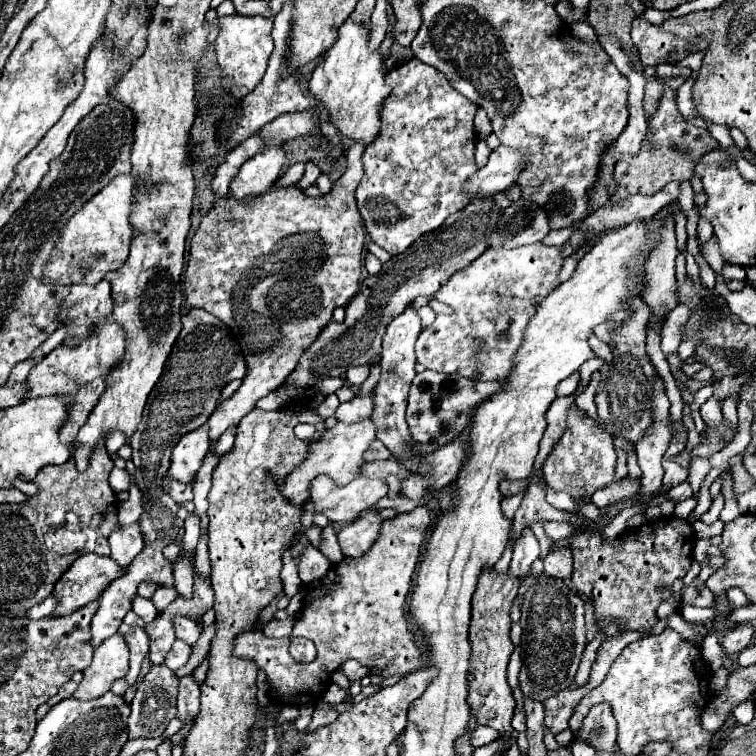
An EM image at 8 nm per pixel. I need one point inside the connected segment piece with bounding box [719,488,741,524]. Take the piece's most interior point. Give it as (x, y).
(731, 510)

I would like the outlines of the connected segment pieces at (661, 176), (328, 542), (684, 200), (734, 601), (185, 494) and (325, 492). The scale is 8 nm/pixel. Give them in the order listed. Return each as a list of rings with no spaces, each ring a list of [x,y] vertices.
[[[667,88],[661,98],[659,106],[647,118],[649,132],[643,136],[641,150],[637,156],[621,156],[615,164],[615,182],[617,188],[611,194],[611,202],[621,204],[625,198],[633,194],[655,194],[665,184],[673,180],[691,180],[695,164],[709,152],[715,150],[715,140],[705,128],[697,128],[689,124],[681,112],[677,110],[677,90]]]
[[[325,526],[323,528],[323,544],[321,544],[321,552],[333,562],[337,564],[339,560],[343,560],[343,552],[339,548],[339,542],[337,542],[337,534],[331,526]]]
[[[683,182],[683,184],[681,184],[679,206],[681,206],[681,212],[683,212],[685,216],[687,216],[689,210],[695,206],[695,202],[693,202],[693,190],[691,190],[691,184],[689,184],[689,182]]]
[[[731,588],[726,593],[727,600],[735,607],[743,607],[749,604],[744,592],[739,588]]]
[[[169,480],[169,484],[167,484],[167,492],[171,494],[171,498],[177,502],[177,504],[181,504],[181,502],[188,502],[193,500],[193,483],[191,484],[179,484],[179,482],[171,482]]]
[[[321,474],[311,482],[311,498],[315,512],[325,514],[329,522],[355,522],[369,506],[387,496],[387,484],[379,478],[359,476],[347,486],[337,486],[329,476]]]

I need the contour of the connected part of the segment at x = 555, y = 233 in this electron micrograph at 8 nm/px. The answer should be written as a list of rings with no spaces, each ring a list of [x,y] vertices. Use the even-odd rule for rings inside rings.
[[[577,220],[573,226],[567,226],[563,230],[551,230],[551,234],[547,234],[547,238],[543,238],[543,242],[547,246],[561,246],[561,244],[565,244],[571,238],[573,230],[577,230],[579,224],[581,224],[581,220]]]

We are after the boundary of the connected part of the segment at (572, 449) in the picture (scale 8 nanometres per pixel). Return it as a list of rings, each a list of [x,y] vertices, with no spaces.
[[[573,404],[567,416],[567,430],[563,438],[555,444],[549,454],[543,474],[547,474],[547,486],[553,490],[561,490],[571,494],[573,498],[589,500],[599,486],[609,484],[615,478],[617,452],[613,446],[613,438],[601,430],[587,414],[579,414],[581,410]]]

